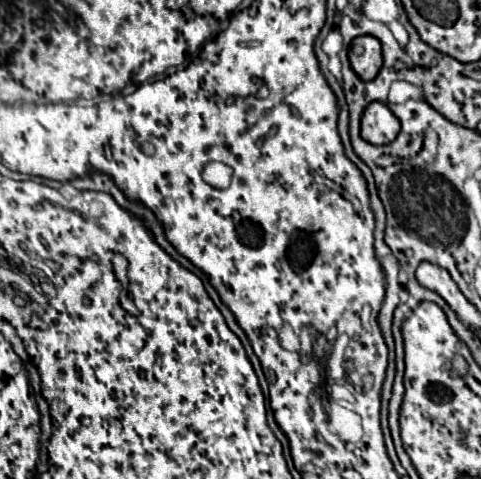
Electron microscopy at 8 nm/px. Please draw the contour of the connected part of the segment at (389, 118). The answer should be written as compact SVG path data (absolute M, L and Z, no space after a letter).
M370 103L362 115L360 123L362 137L372 145L386 145L392 143L400 131L398 117L388 109L384 103Z

